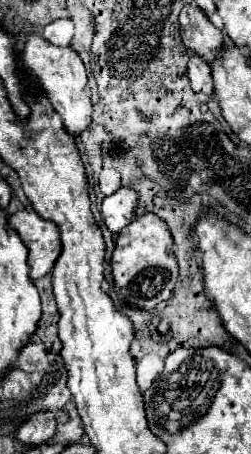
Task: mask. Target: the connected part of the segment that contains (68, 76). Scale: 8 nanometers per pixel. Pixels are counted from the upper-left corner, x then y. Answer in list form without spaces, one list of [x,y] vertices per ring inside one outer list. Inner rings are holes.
[[[30,33],[26,37],[24,49],[22,49],[22,61],[24,61],[26,75],[42,87],[42,91],[50,99],[52,107],[60,113],[66,131],[70,135],[82,133],[92,121],[92,101],[84,93],[88,79],[86,79],[86,69],[84,69],[80,55],[76,51],[72,51],[70,47],[60,49],[60,47],[48,43],[40,33]]]

